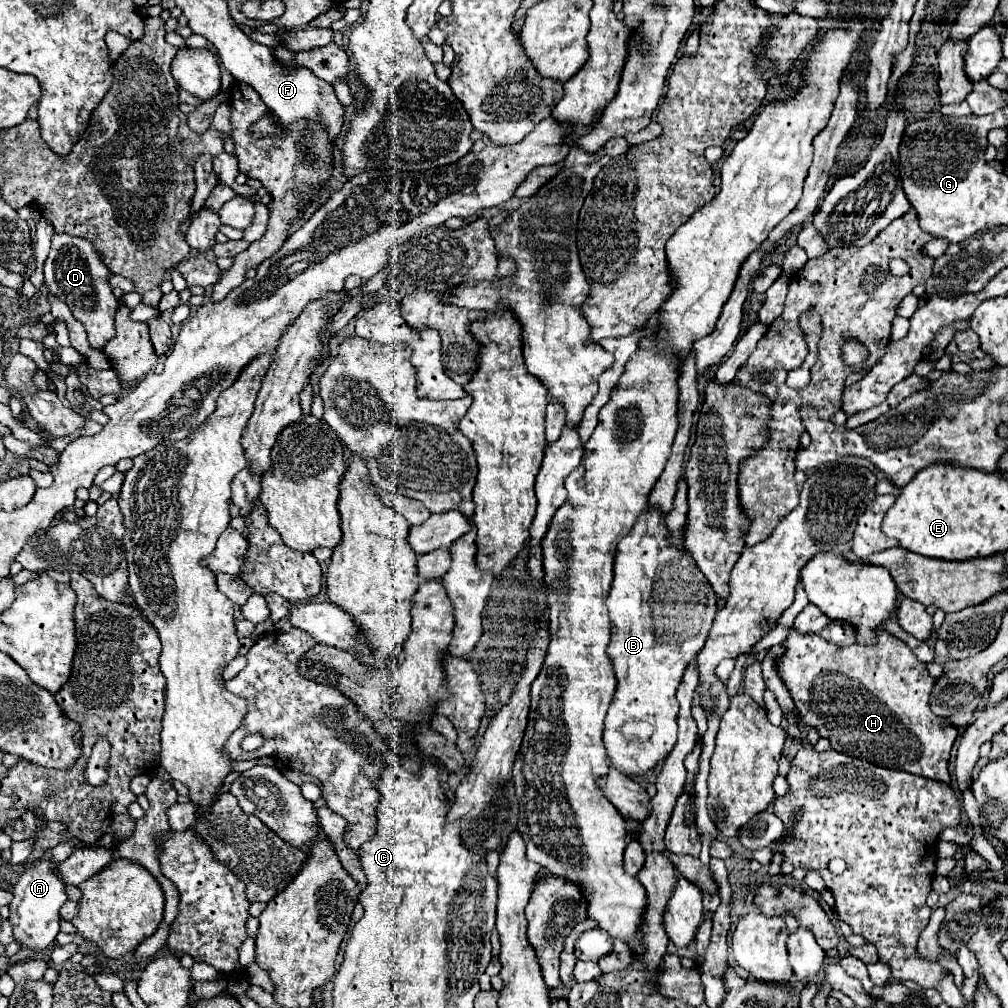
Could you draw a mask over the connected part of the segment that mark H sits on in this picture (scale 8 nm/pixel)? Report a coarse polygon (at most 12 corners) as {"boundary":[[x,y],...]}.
{"boundary":[[791,626],[775,668],[833,750],[949,784],[957,728],[909,646]]}

